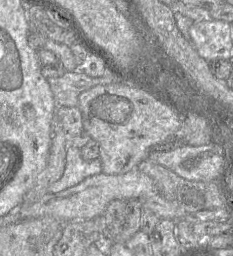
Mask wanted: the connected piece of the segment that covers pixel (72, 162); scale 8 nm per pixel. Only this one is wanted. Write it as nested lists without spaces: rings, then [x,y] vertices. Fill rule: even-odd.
[[[68,138],[68,148],[67,148],[66,165],[65,165],[64,174],[58,181],[53,183],[49,187],[49,193],[59,193],[59,192],[61,192],[63,190],[66,190],[66,189],[70,188],[70,187],[78,185],[79,183],[81,183],[83,180],[85,180],[88,177],[91,177],[93,175],[97,175],[97,174],[100,174],[100,173],[102,173],[102,163],[101,163],[100,158],[95,159],[95,160],[91,160],[91,161],[84,160],[82,158],[82,155],[81,155],[81,149],[70,145],[69,144],[69,138]]]

